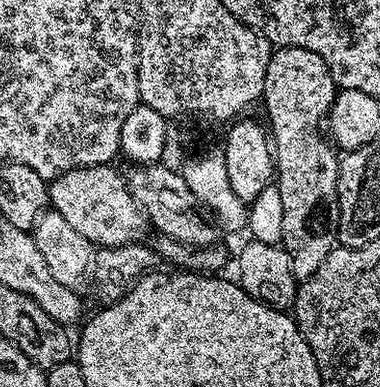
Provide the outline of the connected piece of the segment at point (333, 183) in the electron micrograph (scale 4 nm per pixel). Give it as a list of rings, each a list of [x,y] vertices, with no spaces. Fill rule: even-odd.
[[[290,45],[274,48],[270,52],[259,101],[260,104],[265,104],[265,113],[269,116],[267,129],[271,134],[275,184],[279,191],[279,200],[283,203],[283,235],[280,244],[287,251],[291,271],[297,276],[298,282],[307,280],[312,273],[319,271],[319,263],[323,263],[323,259],[327,259],[327,255],[335,247],[339,153],[328,140],[321,141],[323,122],[328,118],[334,96],[335,86],[331,71],[319,55],[315,55],[310,49]]]

